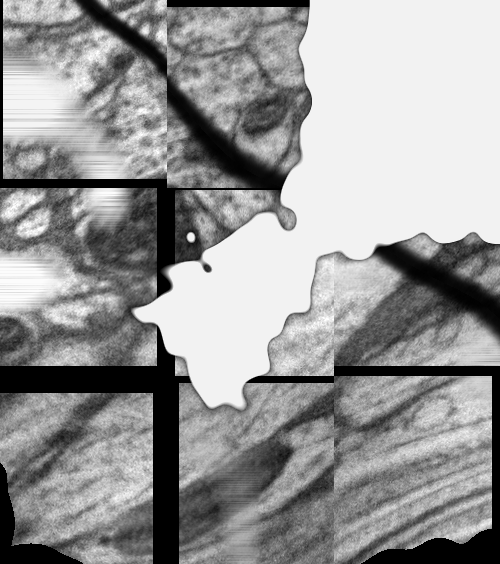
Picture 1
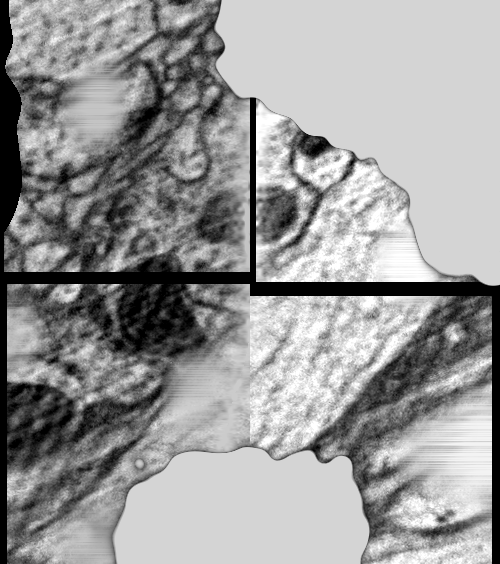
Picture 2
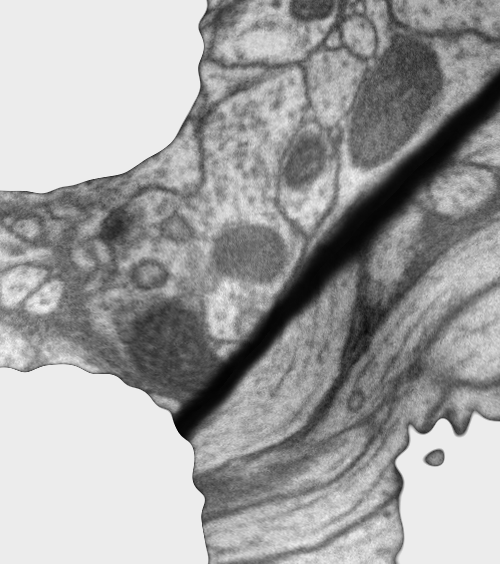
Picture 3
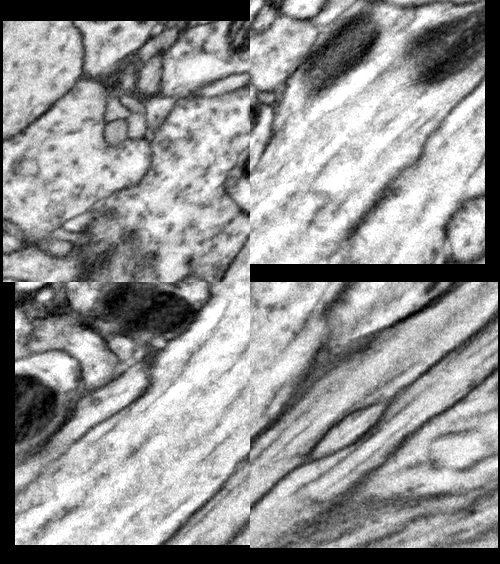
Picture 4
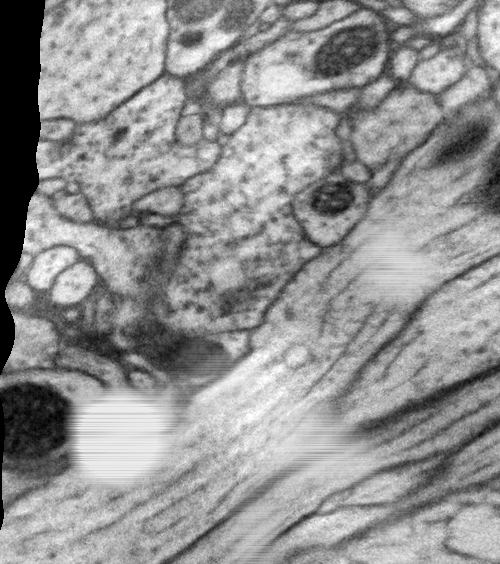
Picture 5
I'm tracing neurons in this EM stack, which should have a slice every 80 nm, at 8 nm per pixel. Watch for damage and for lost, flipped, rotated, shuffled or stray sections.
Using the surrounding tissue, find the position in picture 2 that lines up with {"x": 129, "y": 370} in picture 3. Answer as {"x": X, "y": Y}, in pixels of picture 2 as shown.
{"x": 124, "y": 344}

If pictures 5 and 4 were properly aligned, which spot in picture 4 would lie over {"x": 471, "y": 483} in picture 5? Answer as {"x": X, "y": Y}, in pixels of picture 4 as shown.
{"x": 442, "y": 401}

